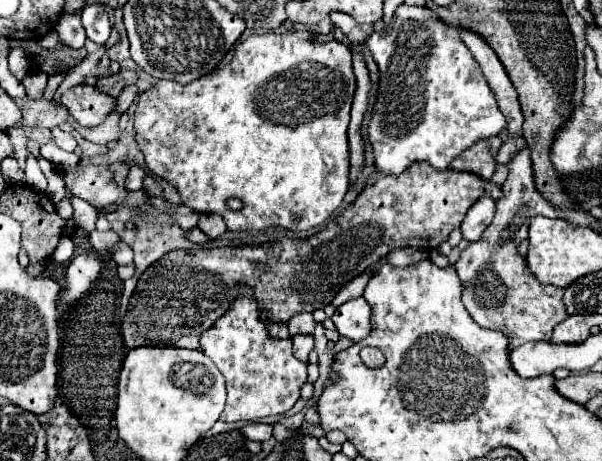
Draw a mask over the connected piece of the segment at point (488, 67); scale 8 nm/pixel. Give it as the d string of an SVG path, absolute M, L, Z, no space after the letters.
M468 30L460 32L462 42L468 46L468 50L472 52L472 56L476 58L476 62L480 64L496 100L498 106L502 110L502 114L508 120L508 140L502 144L500 152L498 152L498 162L508 164L508 160L512 158L512 154L524 146L524 138L522 138L522 112L520 112L520 104L518 104L518 94L506 74L506 70L500 66L500 60L496 58L496 54L492 54L492 48L488 48L488 44L484 42L484 38L480 38L478 34L472 34Z

